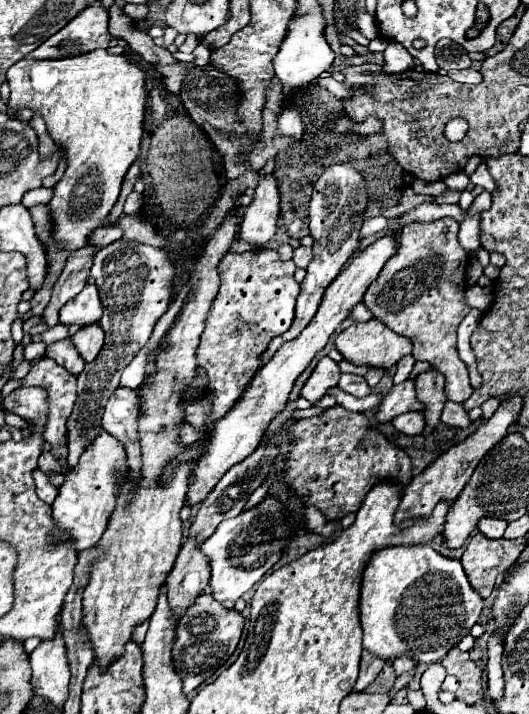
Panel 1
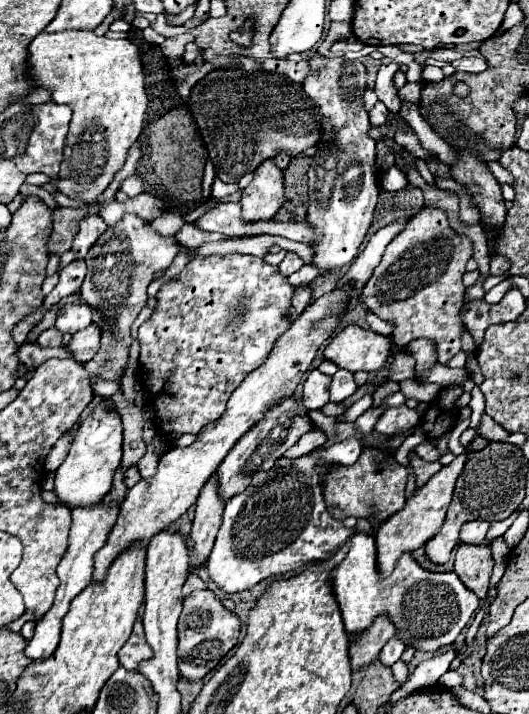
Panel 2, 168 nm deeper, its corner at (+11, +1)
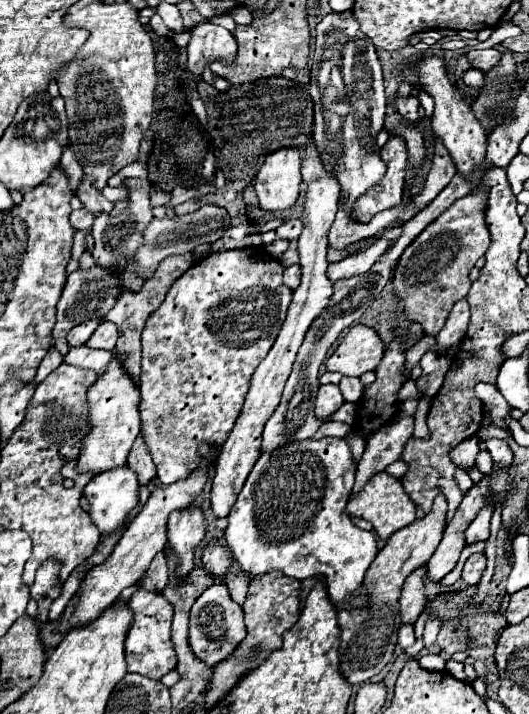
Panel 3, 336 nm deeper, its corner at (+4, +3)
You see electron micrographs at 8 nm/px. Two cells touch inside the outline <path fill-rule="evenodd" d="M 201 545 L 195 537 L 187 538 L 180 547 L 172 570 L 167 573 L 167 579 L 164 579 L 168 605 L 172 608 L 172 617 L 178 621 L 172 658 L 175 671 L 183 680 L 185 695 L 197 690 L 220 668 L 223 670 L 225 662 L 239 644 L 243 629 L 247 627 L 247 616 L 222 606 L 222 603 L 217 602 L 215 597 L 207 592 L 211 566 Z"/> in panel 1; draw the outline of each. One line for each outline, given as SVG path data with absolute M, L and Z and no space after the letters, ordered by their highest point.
M189 537L180 547L172 570L164 579L172 617L179 621L200 594L206 593L211 579L211 566L201 548L202 543Z
M210 592L200 594L187 613L183 614L178 621L172 658L175 671L183 680L185 695L197 690L220 668L223 670L225 662L229 660L229 656L235 652L239 644L243 629L247 627L247 616L221 604L212 597Z

